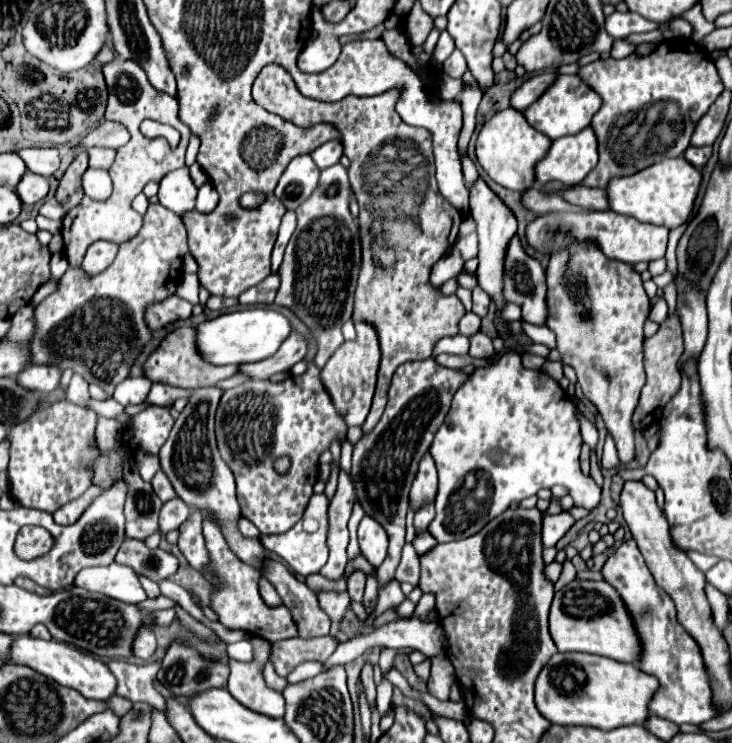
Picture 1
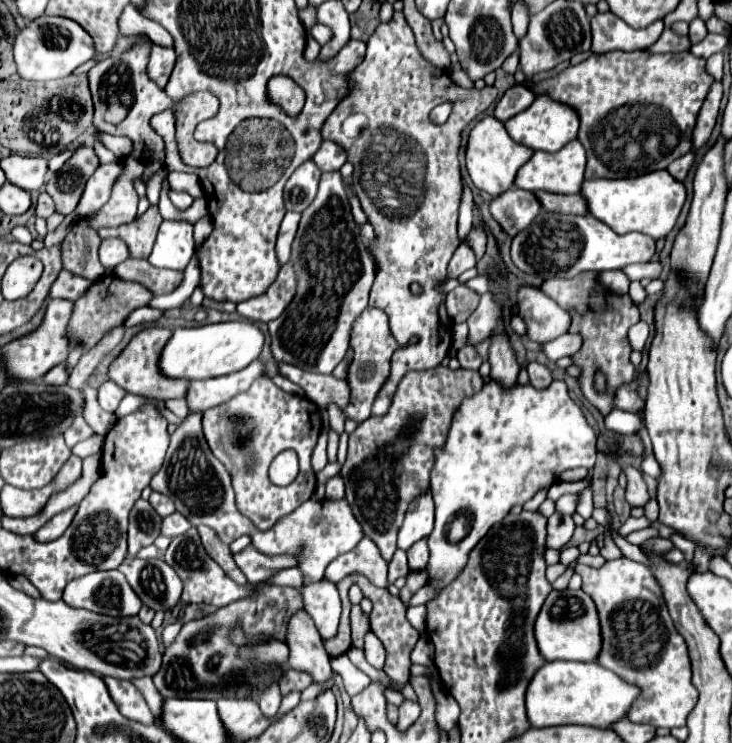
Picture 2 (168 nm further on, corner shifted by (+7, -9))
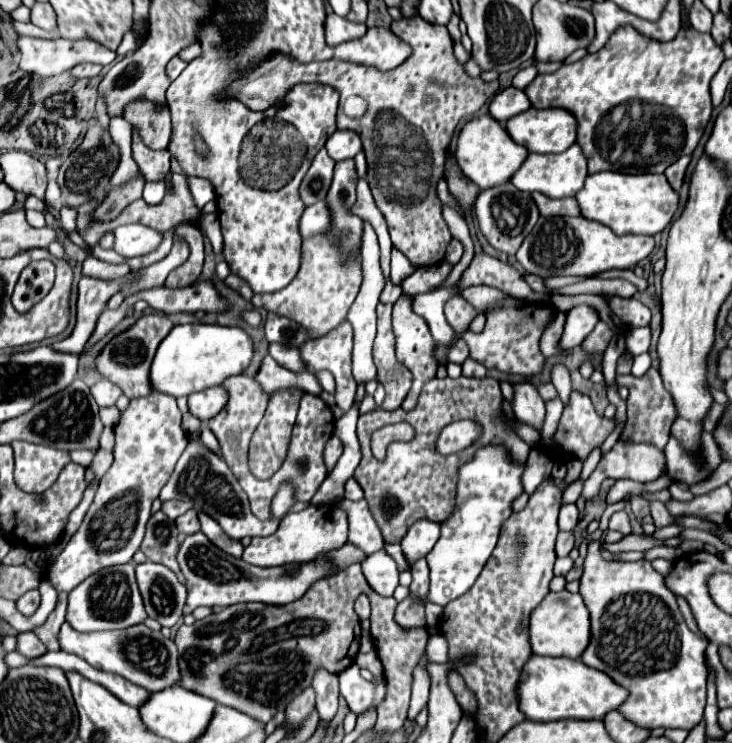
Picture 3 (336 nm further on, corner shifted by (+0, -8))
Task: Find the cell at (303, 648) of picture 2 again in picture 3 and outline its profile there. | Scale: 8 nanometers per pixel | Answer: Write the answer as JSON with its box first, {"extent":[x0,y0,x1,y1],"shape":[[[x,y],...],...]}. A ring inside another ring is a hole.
{"extent":[312,672,338,720],"shape":[[[318,672],[314,676],[312,688],[316,692],[316,710],[320,714],[320,720],[332,720],[336,710],[338,710],[338,684],[336,684],[336,674],[330,672]]]}

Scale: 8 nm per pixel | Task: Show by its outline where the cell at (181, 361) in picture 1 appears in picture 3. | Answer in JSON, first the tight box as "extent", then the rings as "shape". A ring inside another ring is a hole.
{"extent":[96,312,174,398],"shape":[[[158,312],[144,314],[136,324],[132,324],[128,330],[114,336],[102,348],[102,352],[96,358],[96,370],[104,378],[114,382],[128,398],[140,398],[140,396],[150,394],[152,388],[148,388],[148,368],[152,364],[152,356],[156,354],[156,348],[158,348],[160,340],[172,330],[172,326],[174,324],[164,314],[158,314]]]}

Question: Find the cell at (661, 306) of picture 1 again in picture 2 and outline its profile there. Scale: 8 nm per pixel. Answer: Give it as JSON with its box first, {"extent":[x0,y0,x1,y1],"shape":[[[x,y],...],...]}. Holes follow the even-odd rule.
{"extent":[629,321,649,351],"shape":[[[639,321],[637,325],[633,325],[629,329],[629,341],[631,341],[631,347],[633,349],[639,349],[641,351],[645,347],[647,339],[649,339],[649,325],[645,321]]]}

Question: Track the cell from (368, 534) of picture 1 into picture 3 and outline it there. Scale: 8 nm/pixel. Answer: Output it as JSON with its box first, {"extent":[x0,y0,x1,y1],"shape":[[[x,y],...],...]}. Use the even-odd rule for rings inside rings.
{"extent":[362,550,398,596],"shape":[[[382,550],[370,554],[362,562],[362,572],[366,582],[380,596],[392,596],[398,586],[398,566],[396,562]]]}

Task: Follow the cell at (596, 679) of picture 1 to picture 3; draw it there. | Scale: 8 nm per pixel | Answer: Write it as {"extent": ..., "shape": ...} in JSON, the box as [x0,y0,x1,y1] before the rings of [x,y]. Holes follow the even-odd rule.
{"extent":[516,656,628,722],"shape":[[[532,656],[520,674],[520,682],[516,686],[518,708],[526,714],[528,720],[548,722],[562,718],[604,718],[610,710],[616,710],[626,698],[628,690],[612,684],[610,676],[604,672],[588,668],[582,660],[572,658],[548,658],[548,656]]]}

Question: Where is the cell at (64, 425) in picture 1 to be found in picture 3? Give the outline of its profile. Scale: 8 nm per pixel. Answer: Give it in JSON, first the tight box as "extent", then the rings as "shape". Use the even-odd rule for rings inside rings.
{"extent":[10,440,70,492],"shape":[[[14,440],[10,444],[14,448],[16,484],[26,492],[44,492],[54,484],[64,464],[70,462],[68,452],[30,444],[22,440]]]}

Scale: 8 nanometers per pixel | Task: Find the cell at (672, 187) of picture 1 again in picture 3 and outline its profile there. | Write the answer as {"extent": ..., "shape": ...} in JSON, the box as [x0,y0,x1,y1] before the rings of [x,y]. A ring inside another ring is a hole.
{"extent":[576,172,678,234],"shape":[[[596,172],[586,178],[584,188],[576,194],[580,214],[608,226],[614,234],[658,234],[678,210],[678,194],[672,192],[664,174],[620,174]]]}

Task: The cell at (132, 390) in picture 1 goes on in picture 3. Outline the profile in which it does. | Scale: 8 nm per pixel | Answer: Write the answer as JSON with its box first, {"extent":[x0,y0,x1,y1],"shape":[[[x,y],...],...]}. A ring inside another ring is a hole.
{"extent":[90,378,122,406],"shape":[[[106,378],[98,380],[90,390],[92,390],[92,396],[94,396],[94,400],[98,402],[98,406],[114,406],[114,402],[118,400],[118,396],[122,394],[120,388],[116,388],[116,386],[114,386],[110,380],[106,380]]]}

